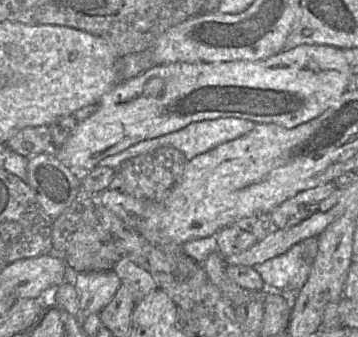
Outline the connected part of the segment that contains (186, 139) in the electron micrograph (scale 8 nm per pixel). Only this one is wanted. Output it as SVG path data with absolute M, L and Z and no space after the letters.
M225 117L193 122L181 130L156 138L140 141L117 154L105 157L98 163L98 165L102 167L111 167L114 169L118 169L120 165L126 160L152 152L158 148L166 146L178 149L184 154L186 159L190 161L194 157L202 153L208 152L222 143L246 135L255 127L255 125L256 123L254 121L235 117Z

